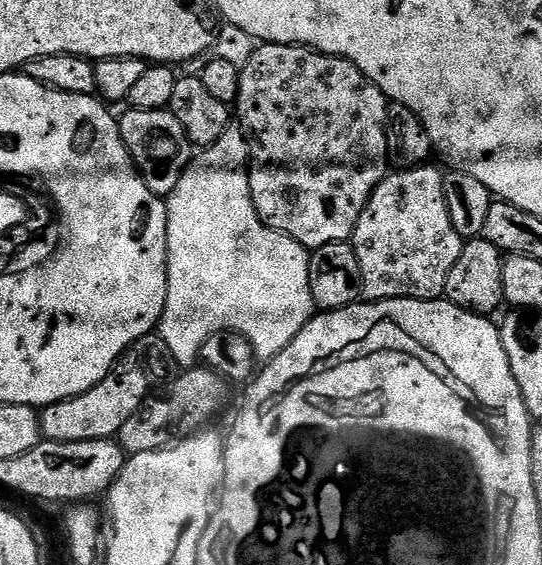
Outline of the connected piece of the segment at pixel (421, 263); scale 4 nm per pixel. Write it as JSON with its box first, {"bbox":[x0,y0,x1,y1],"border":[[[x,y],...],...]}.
{"bbox":[349,163,465,302],"border":[[[428,163],[417,165],[414,169],[388,172],[383,182],[372,191],[369,203],[365,203],[361,219],[357,219],[357,227],[349,244],[357,255],[357,263],[361,263],[363,297],[368,302],[393,299],[434,301],[446,294],[449,271],[453,271],[453,263],[461,259],[465,238],[457,235],[453,219],[449,219],[449,206],[445,203],[443,186],[444,170],[434,169],[433,166]]]}

